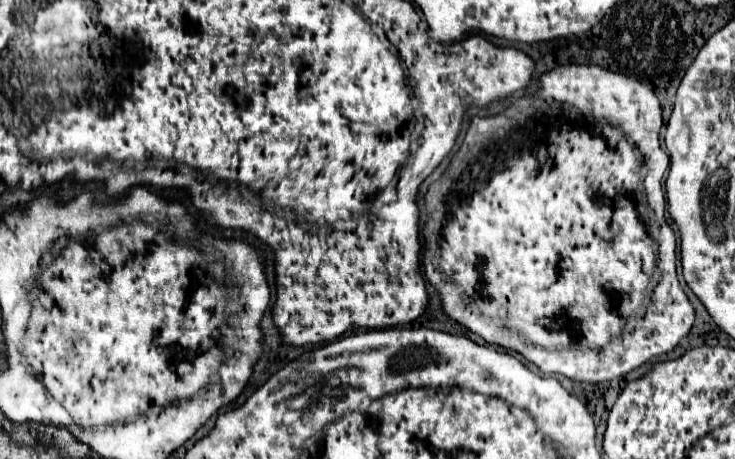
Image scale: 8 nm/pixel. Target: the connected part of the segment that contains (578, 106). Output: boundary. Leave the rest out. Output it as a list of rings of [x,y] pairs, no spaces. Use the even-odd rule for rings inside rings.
[[[557,66],[555,70],[541,76],[541,92],[533,98],[519,98],[513,102],[507,110],[503,110],[497,116],[487,118],[473,118],[471,128],[467,130],[465,142],[455,154],[455,160],[451,160],[451,166],[441,176],[439,182],[435,182],[429,188],[427,194],[427,206],[429,206],[429,226],[425,224],[425,246],[431,250],[431,242],[437,248],[437,218],[443,218],[443,228],[439,232],[439,270],[433,268],[433,264],[425,266],[425,278],[441,290],[443,296],[443,308],[445,312],[455,318],[459,324],[467,326],[469,330],[481,334],[489,344],[499,344],[506,350],[515,350],[533,364],[541,368],[543,374],[563,374],[571,380],[579,382],[609,382],[613,378],[625,376],[633,368],[639,368],[643,362],[647,362],[653,356],[671,352],[681,338],[685,338],[693,326],[695,312],[689,304],[683,288],[679,286],[677,274],[675,274],[675,236],[669,224],[665,222],[665,204],[663,204],[663,190],[661,190],[661,178],[663,172],[669,166],[669,156],[659,146],[659,132],[663,126],[661,118],[661,104],[659,98],[653,94],[651,88],[645,84],[623,76],[619,72],[609,72],[599,66]],[[651,278],[655,278],[655,294],[651,294],[649,306],[645,314],[637,314],[637,310],[643,304],[647,286]],[[471,304],[477,304],[479,310],[471,308]],[[639,320],[639,330],[631,330],[629,326]]]

